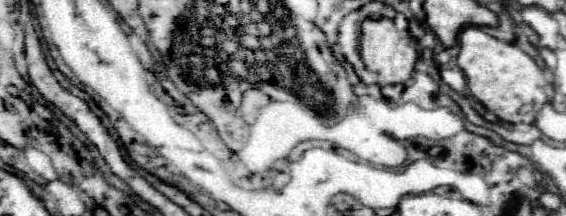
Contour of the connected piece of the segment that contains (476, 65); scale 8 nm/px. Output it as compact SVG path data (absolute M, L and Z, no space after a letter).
M468 26L460 34L458 66L466 74L472 96L490 112L494 112L502 122L532 124L536 114L548 102L546 78L538 64L516 44L506 44L476 26Z

